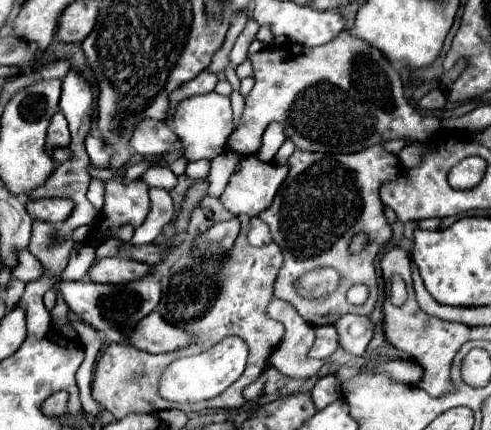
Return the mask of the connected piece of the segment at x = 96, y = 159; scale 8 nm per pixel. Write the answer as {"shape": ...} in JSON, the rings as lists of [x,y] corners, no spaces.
{"shape":[[[89,135],[87,141],[85,141],[85,149],[87,149],[87,155],[91,159],[91,165],[93,167],[109,167],[111,165],[111,157],[113,157],[113,151],[109,149],[109,145],[103,141],[103,137],[95,137],[95,135]]]}

